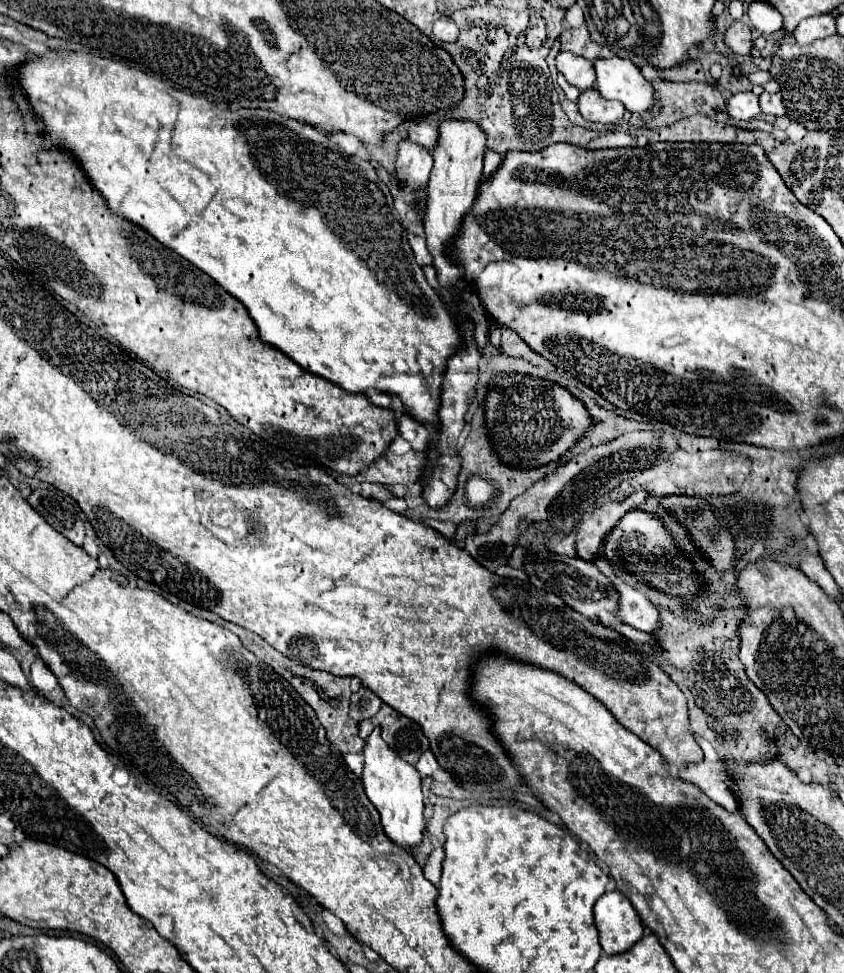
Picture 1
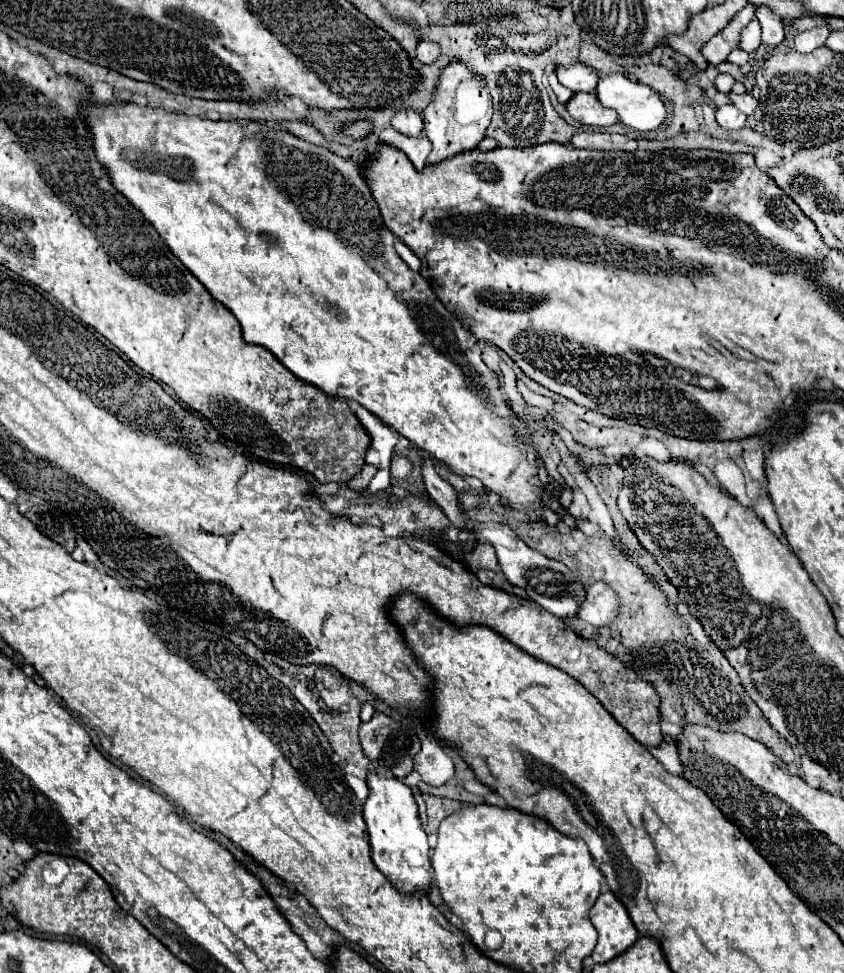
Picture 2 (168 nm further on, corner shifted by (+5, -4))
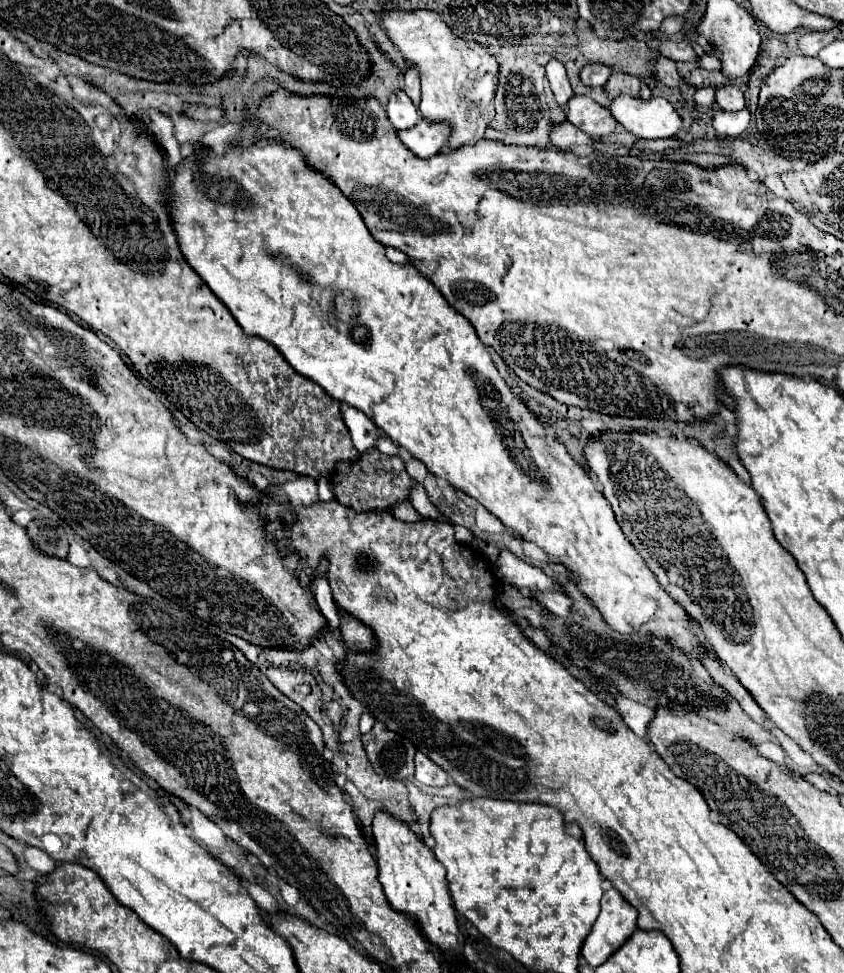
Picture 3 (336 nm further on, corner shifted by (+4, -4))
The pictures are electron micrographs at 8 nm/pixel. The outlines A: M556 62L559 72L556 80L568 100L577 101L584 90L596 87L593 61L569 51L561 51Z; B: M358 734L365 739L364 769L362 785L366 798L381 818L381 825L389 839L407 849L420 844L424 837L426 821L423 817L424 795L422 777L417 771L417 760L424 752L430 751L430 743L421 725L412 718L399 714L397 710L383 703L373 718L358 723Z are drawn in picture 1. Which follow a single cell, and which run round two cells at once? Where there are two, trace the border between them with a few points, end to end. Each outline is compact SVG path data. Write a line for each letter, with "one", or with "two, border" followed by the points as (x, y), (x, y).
A: two, border (559, 73), (570, 83), (580, 92)
B: two, border (365, 739), (378, 726), (384, 741), (402, 758), (415, 765)

